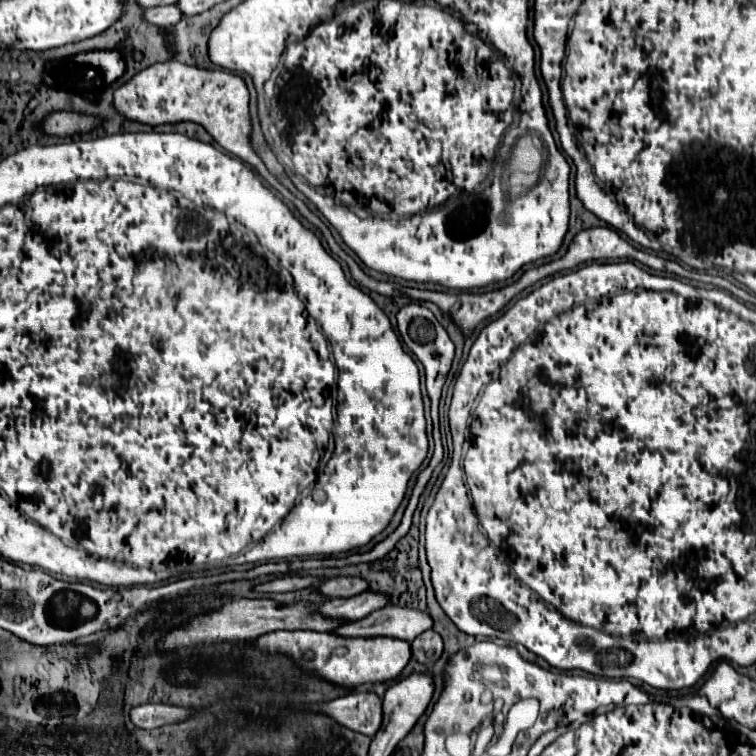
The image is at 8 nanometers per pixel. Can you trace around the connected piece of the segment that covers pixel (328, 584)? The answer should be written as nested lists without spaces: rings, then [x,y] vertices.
[[[347,576],[347,578],[329,578],[325,580],[319,590],[329,598],[349,598],[355,594],[361,594],[369,588],[367,580],[359,576]]]

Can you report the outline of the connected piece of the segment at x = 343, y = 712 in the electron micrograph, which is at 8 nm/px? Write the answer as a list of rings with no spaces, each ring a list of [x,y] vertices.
[[[353,692],[315,706],[315,710],[329,714],[341,726],[365,736],[375,736],[383,724],[383,702],[373,692]]]

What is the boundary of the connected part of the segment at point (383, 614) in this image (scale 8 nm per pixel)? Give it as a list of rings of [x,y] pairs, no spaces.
[[[389,606],[379,612],[371,612],[363,620],[347,622],[343,628],[337,628],[337,634],[343,636],[391,636],[405,642],[411,642],[421,632],[433,628],[433,618],[429,610],[419,608],[401,608]]]

